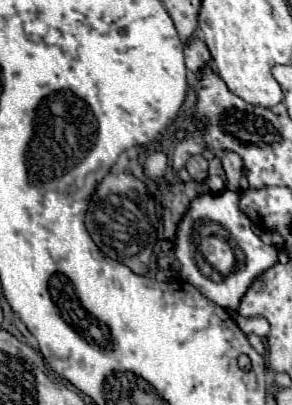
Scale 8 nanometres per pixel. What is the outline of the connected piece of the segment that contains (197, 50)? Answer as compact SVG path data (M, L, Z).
M193 35L185 43L185 63L187 63L187 69L193 73L193 79L197 79L199 67L207 65L209 61L211 61L211 53L209 53L207 45L197 35Z

